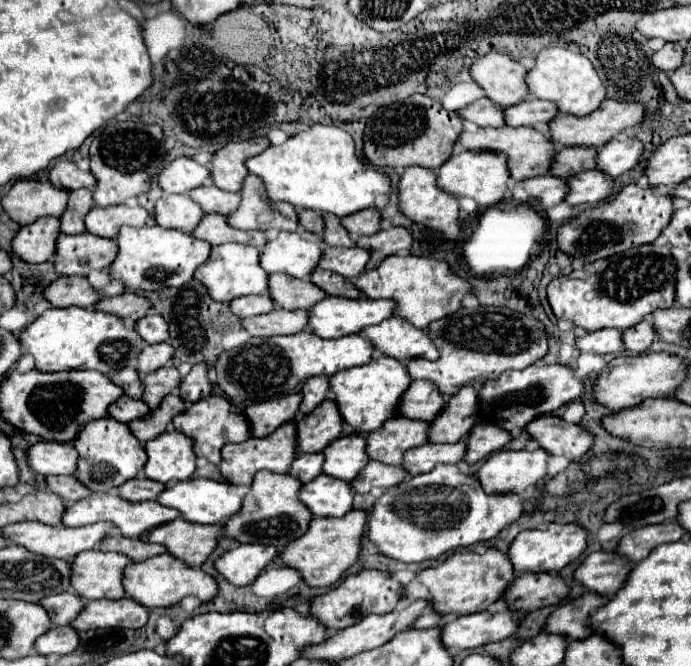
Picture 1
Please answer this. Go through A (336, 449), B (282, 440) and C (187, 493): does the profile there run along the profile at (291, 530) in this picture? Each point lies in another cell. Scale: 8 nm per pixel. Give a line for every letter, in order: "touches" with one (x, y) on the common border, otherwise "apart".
A: apart
B: touches (268, 471)
C: touches (235, 513)

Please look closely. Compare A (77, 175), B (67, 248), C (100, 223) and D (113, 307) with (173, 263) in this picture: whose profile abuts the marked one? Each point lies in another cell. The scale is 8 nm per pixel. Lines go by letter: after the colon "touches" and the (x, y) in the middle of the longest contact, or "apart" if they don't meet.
A: apart
B: touches (116, 253)
C: touches (131, 226)
D: touches (133, 291)

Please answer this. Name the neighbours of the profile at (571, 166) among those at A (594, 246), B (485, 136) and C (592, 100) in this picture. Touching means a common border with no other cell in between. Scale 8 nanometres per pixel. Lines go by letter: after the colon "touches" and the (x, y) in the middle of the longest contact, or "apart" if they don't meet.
A: apart
B: touches (550, 162)
C: apart

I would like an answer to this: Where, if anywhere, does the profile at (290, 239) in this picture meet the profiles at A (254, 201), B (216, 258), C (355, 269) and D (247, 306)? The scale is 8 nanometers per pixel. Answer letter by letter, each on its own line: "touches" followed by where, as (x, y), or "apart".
A: touches (290, 231)
B: touches (260, 264)
C: touches (320, 255)
D: apart

